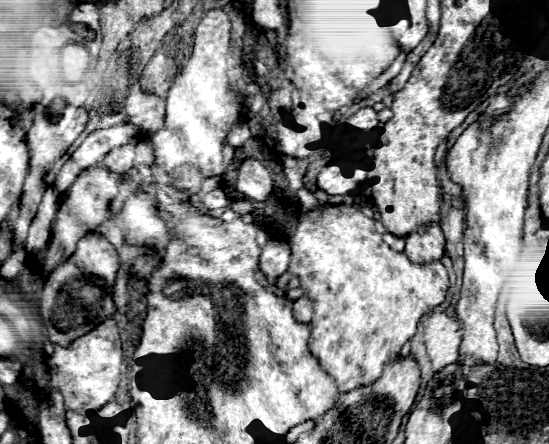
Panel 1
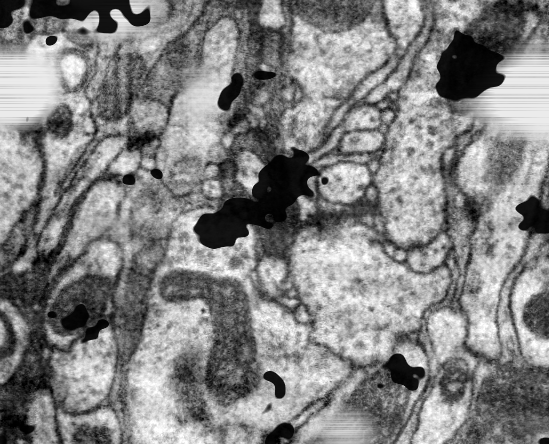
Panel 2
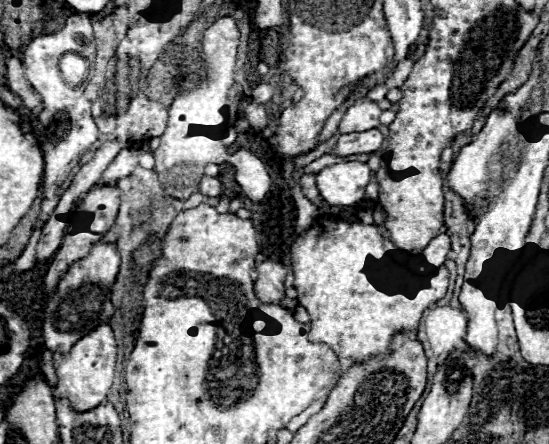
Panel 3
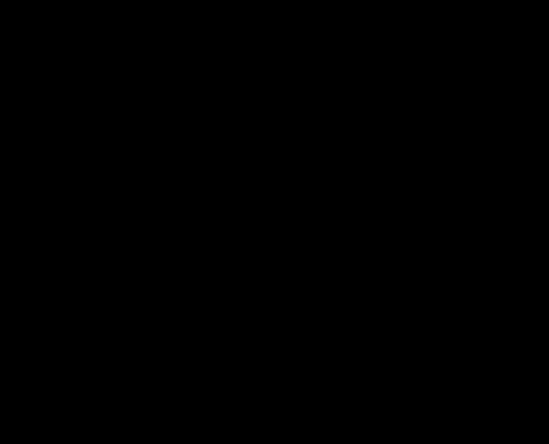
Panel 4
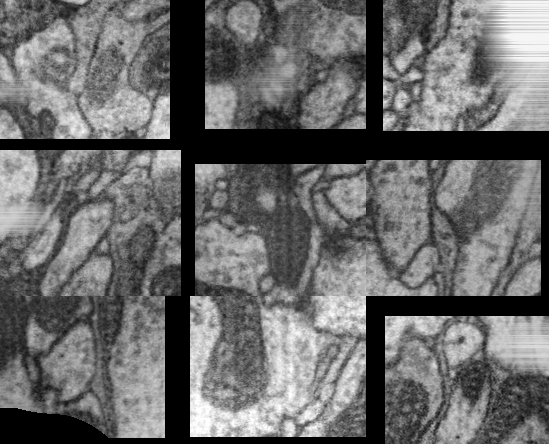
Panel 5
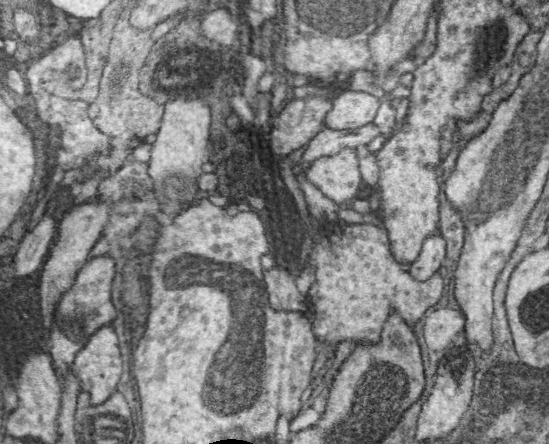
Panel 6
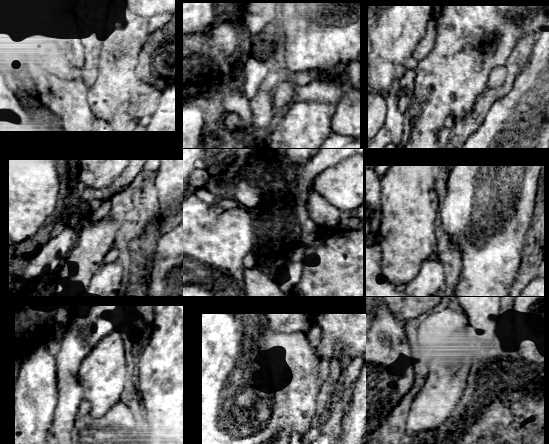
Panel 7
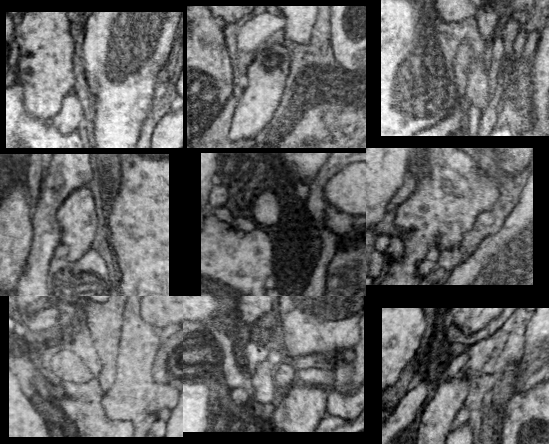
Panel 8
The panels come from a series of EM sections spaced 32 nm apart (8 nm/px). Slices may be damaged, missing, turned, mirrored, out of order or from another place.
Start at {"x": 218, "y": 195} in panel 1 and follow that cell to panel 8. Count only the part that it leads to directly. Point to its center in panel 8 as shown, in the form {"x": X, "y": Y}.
{"x": 218, "y": 197}

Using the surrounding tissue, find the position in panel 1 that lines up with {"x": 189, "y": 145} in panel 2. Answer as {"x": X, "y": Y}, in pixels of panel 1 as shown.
{"x": 187, "y": 154}

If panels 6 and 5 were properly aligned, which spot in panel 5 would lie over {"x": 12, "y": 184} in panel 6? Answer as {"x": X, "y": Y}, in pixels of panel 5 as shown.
{"x": 18, "y": 190}

